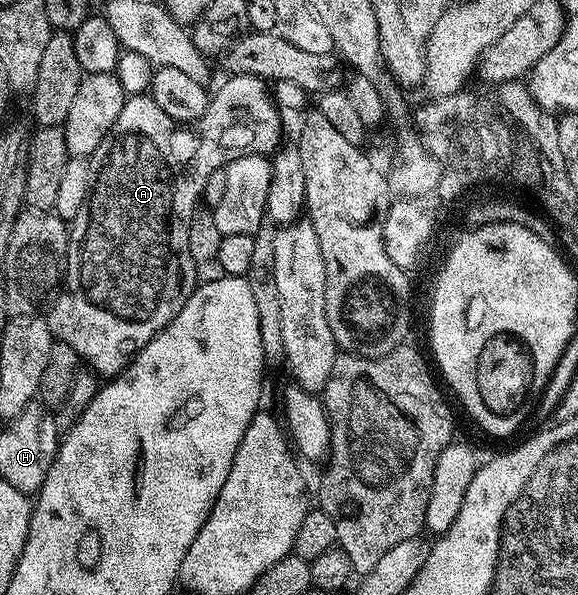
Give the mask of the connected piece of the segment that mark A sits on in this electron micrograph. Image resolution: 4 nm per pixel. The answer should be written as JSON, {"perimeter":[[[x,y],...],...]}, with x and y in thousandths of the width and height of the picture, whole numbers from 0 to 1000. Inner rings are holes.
{"perimeter":[[[433,124],[401,126],[393,134],[381,156],[394,163],[394,176],[374,166],[360,173],[360,190],[367,193],[394,183],[389,217],[381,210],[348,208],[348,217],[337,224],[332,218],[337,215],[294,200],[260,160],[223,161],[183,234],[176,234],[159,262],[151,266],[156,303],[149,363],[123,373],[118,388],[118,435],[107,484],[93,499],[95,545],[111,546],[109,573],[128,583],[133,602],[144,612],[147,607],[152,612],[147,615],[175,635],[192,637],[202,627],[213,627],[246,583],[253,583],[253,576],[315,523],[322,503],[329,503],[339,487],[339,440],[330,435],[324,392],[327,370],[339,363],[353,329],[356,301],[374,284],[389,282],[396,271],[434,257],[471,261],[488,242],[488,190],[472,158],[457,151],[458,138]]]}

